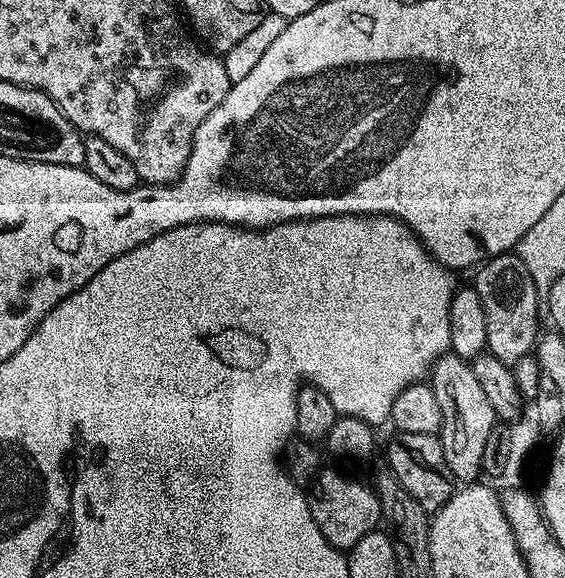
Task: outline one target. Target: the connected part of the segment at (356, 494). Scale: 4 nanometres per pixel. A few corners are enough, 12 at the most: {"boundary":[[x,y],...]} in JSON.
{"boundary":[[324,467],[309,499],[313,522],[350,550],[380,527],[370,483]]}

